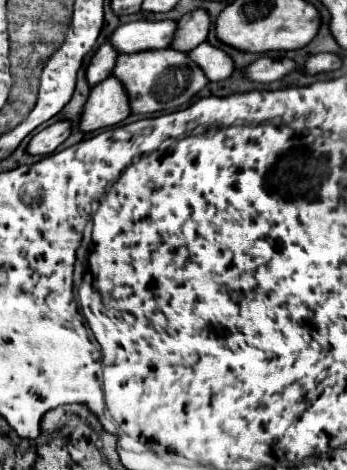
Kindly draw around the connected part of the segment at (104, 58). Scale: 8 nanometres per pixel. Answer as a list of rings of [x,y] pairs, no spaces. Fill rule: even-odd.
[[[106,42],[98,48],[98,52],[92,56],[92,62],[86,70],[86,78],[88,78],[90,86],[96,86],[98,82],[102,82],[106,76],[112,74],[116,58],[118,58],[118,52],[110,42]]]

